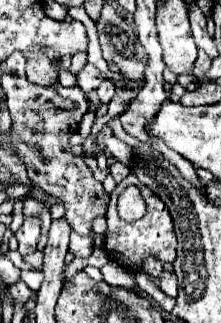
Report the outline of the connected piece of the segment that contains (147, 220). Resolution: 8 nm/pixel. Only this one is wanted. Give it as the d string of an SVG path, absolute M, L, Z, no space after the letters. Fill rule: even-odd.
M127 177L123 183L119 183L117 189L111 193L111 201L109 201L109 209L107 209L107 233L105 233L105 251L115 257L113 261L119 263L123 269L129 267L131 271L141 269L141 265L147 257L157 257L161 263L173 263L175 247L177 247L177 239L175 239L175 231L173 231L173 221L169 217L169 211L165 209L165 203L151 189L145 189L145 185L137 185L137 181L133 181L133 177ZM129 185L139 187L139 191L145 199L145 205L147 205L145 215L133 223L121 221L121 217L117 215L117 197Z

